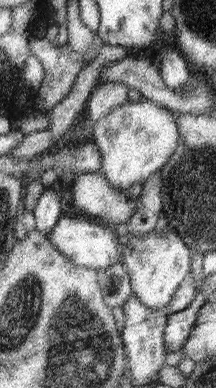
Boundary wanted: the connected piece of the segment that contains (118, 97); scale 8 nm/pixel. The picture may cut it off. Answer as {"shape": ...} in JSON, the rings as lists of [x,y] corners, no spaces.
{"shape":[[[104,82],[92,91],[87,103],[87,115],[93,125],[112,113],[116,107],[131,101],[128,96],[130,88],[122,82]]]}

